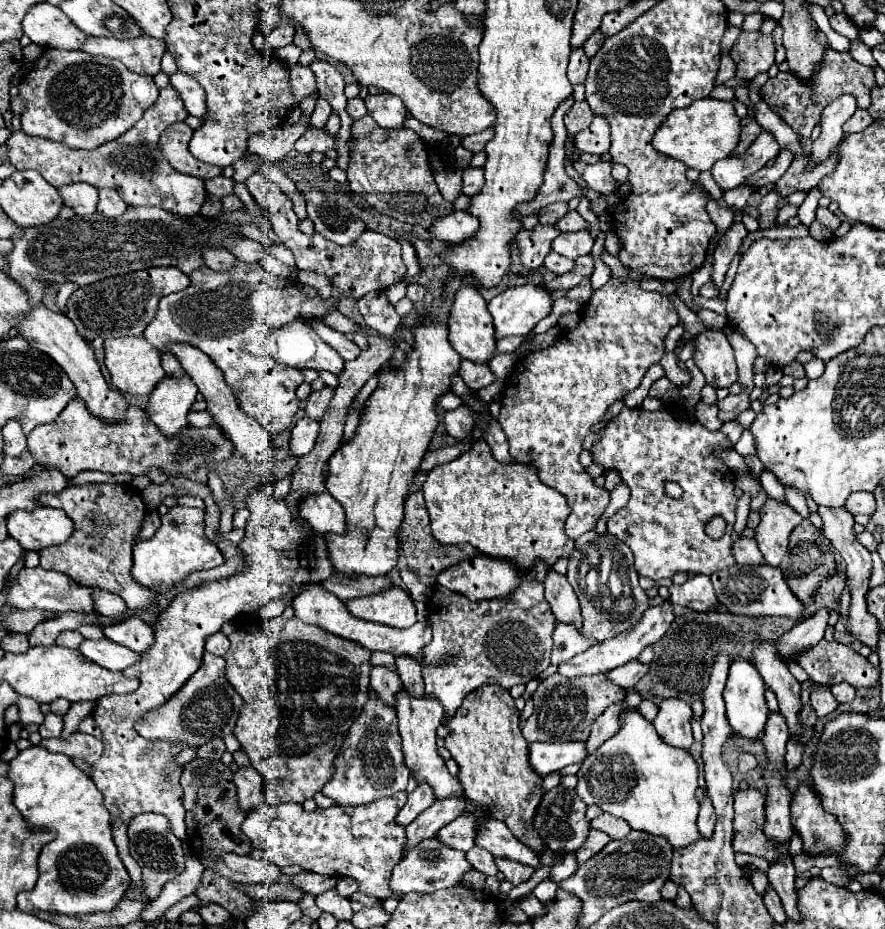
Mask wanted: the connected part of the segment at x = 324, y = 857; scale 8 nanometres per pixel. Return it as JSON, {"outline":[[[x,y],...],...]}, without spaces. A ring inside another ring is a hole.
{"outline":[[[400,791],[368,805],[332,805],[312,813],[304,811],[304,807],[296,803],[260,803],[248,813],[242,823],[242,833],[250,839],[252,847],[260,847],[264,851],[266,861],[278,867],[300,865],[306,871],[320,875],[352,877],[358,881],[358,891],[378,899],[388,899],[392,897],[392,889],[388,889],[392,867],[402,859],[404,845],[408,845],[404,827],[396,825],[396,813],[406,805],[406,797],[408,793]]]}

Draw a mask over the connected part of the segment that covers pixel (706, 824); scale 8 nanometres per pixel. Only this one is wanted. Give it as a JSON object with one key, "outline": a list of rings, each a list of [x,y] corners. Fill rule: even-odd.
{"outline":[[[706,797],[700,803],[700,813],[698,813],[698,831],[700,831],[702,839],[712,837],[712,833],[714,833],[714,821],[716,821],[716,813],[714,813],[714,807],[712,807],[710,799]]]}

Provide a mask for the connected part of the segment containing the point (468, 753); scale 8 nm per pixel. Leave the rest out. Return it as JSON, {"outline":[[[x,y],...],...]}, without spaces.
{"outline":[[[484,685],[464,699],[464,705],[446,719],[446,727],[450,729],[450,735],[444,739],[446,749],[452,753],[452,759],[458,763],[460,773],[458,779],[464,787],[466,797],[476,805],[488,805],[492,807],[492,817],[506,823],[506,827],[530,849],[540,853],[544,849],[544,841],[534,831],[532,819],[536,813],[536,807],[542,799],[542,779],[534,773],[534,769],[528,763],[528,741],[524,741],[520,731],[520,711],[514,705],[514,699],[508,689],[500,685]]]}

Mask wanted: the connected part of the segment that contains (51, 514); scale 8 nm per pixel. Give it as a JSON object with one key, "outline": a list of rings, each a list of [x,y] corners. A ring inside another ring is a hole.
{"outline":[[[38,507],[34,511],[16,509],[6,517],[8,535],[14,537],[26,551],[40,551],[48,545],[64,543],[74,525],[60,509]]]}

